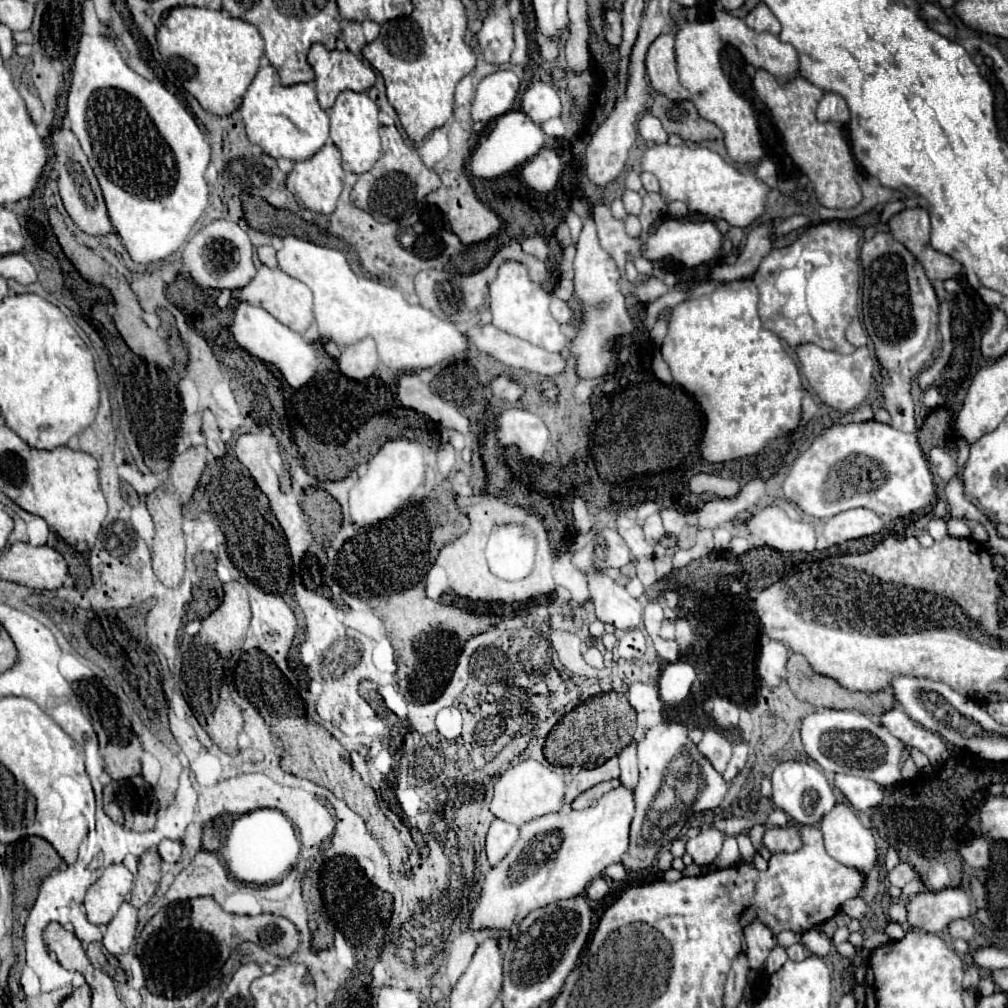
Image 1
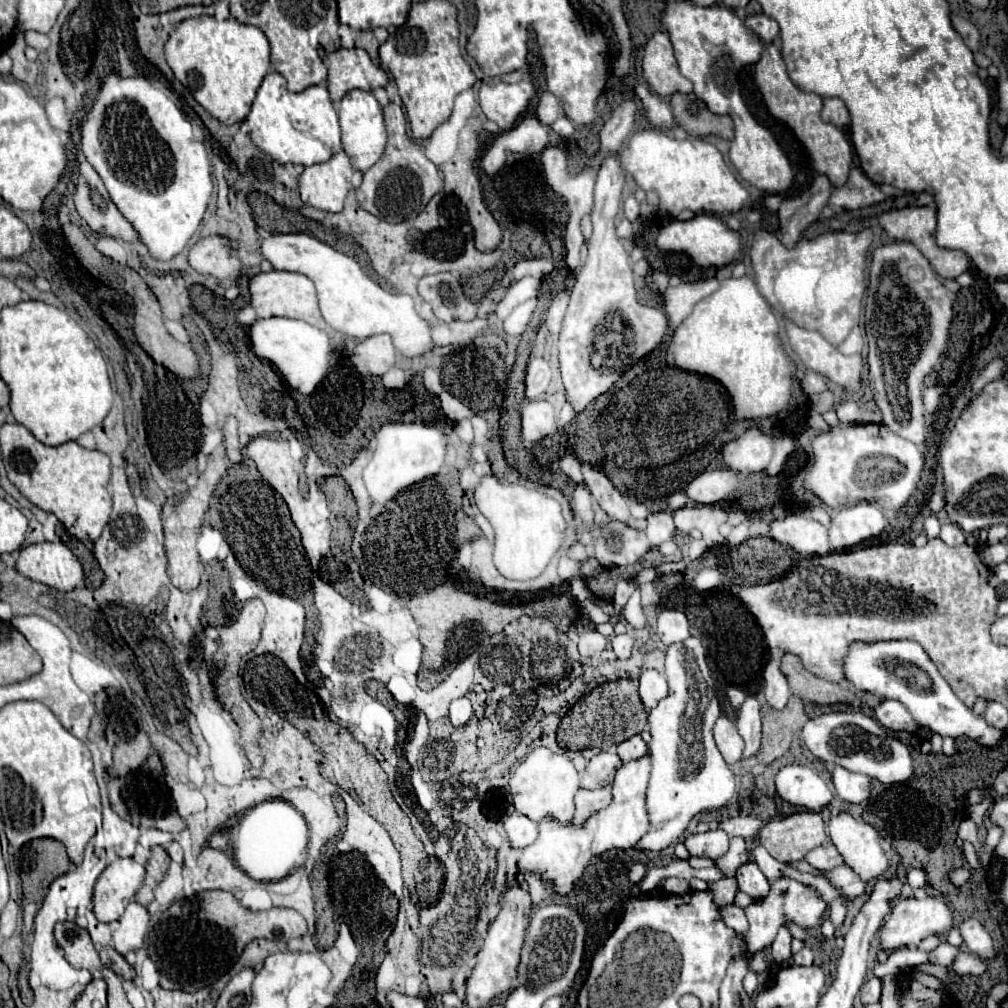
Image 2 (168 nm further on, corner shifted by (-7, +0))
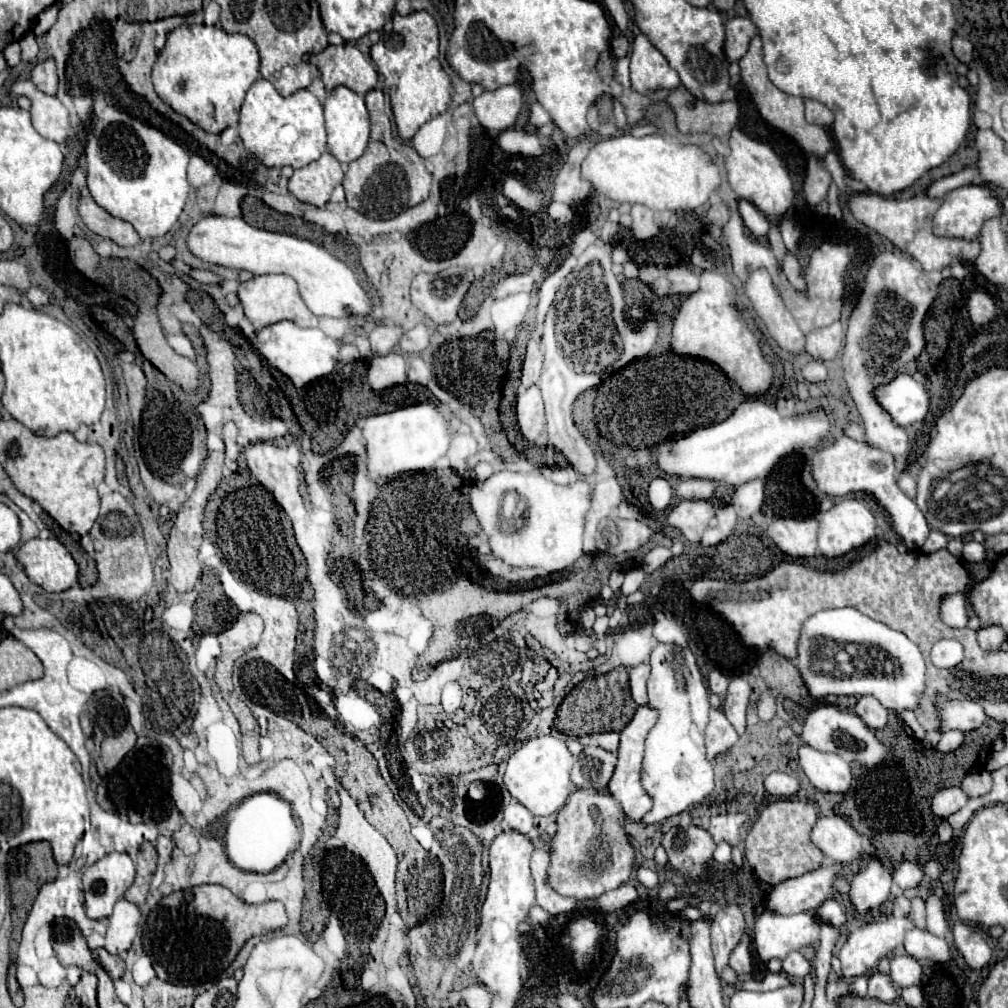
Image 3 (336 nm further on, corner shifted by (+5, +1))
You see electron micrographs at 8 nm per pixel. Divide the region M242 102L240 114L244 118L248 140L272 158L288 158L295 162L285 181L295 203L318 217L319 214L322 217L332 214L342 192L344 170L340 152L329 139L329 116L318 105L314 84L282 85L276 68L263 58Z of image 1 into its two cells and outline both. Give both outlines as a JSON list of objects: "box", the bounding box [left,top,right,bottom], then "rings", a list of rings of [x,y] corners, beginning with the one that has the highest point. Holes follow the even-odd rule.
[{"box":[240,58,329,163],"rings":[[[265,58],[261,59],[261,66],[246,89],[242,102],[240,114],[244,118],[248,140],[272,158],[288,158],[295,163],[304,161],[329,139],[329,116],[318,105],[314,84],[282,85],[276,68]]]},{"box":[286,139,344,217],"rings":[[[328,139],[318,152],[307,160],[296,162],[292,171],[286,178],[286,188],[291,192],[295,203],[302,209],[312,211],[316,216],[325,217],[332,214],[336,208],[336,200],[342,192],[342,180],[344,180],[344,170],[342,168],[342,160],[340,160],[340,152],[335,144]]]}]

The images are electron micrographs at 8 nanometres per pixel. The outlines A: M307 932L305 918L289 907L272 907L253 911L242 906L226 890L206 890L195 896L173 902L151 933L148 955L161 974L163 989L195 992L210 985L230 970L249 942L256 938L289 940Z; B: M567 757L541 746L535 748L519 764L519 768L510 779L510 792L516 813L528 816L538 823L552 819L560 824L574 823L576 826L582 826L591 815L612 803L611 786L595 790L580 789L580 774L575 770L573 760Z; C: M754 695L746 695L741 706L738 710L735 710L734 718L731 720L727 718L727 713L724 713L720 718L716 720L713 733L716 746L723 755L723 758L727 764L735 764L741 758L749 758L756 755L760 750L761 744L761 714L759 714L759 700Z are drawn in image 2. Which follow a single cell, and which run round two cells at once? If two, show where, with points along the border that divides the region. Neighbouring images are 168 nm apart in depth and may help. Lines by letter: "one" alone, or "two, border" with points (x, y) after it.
A: one
B: two, border (580, 789), (573, 797), (575, 807), (572, 822)
C: two, border (734, 717), (737, 731), (743, 740), (742, 757)

